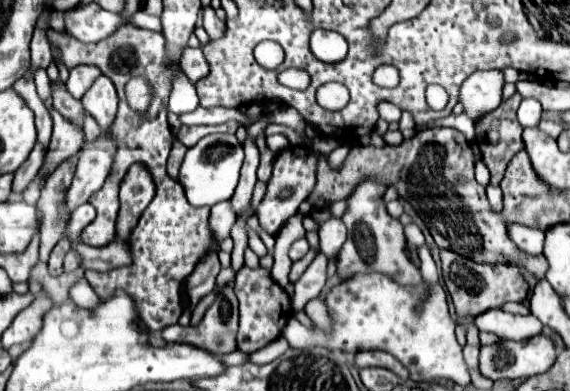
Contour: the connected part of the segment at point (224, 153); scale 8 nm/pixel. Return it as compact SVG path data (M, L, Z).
M214 133L200 139L194 147L188 149L178 175L178 181L184 187L188 203L192 207L204 207L204 205L212 207L220 201L228 201L236 189L242 161L244 161L244 151L236 135Z

